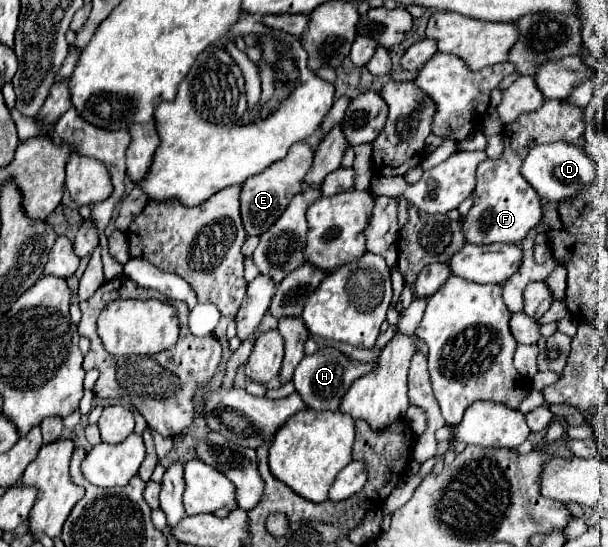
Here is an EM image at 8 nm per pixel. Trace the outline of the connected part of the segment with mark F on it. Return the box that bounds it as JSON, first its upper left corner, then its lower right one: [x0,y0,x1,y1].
[462,99,584,243]

